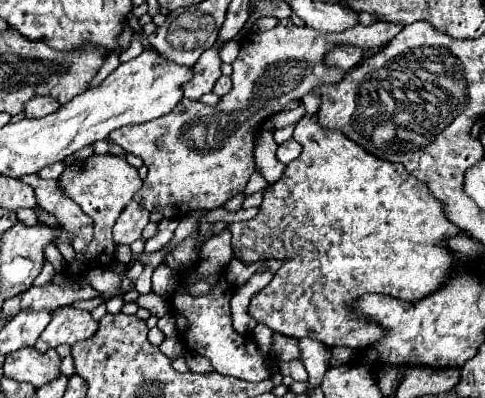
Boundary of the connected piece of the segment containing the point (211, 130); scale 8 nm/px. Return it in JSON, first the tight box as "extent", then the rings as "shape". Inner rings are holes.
{"extent":[109,19,399,219],"shape":[[[291,19],[279,21],[277,27],[271,31],[251,31],[241,39],[241,51],[239,57],[233,63],[233,89],[215,107],[205,107],[201,109],[199,101],[183,99],[179,105],[153,121],[141,123],[141,125],[131,125],[123,129],[115,129],[109,135],[109,141],[115,141],[121,145],[127,153],[135,153],[143,159],[143,163],[149,169],[147,179],[143,181],[143,187],[133,195],[133,199],[143,205],[147,211],[159,211],[169,219],[177,219],[179,215],[187,215],[193,209],[215,209],[225,205],[227,199],[235,197],[241,193],[249,181],[249,175],[255,171],[255,159],[253,159],[253,149],[255,149],[255,135],[259,133],[261,121],[269,119],[271,115],[279,113],[287,103],[303,99],[311,89],[317,87],[317,81],[321,81],[321,55],[327,53],[327,49],[333,49],[335,45],[353,45],[371,49],[377,45],[389,43],[397,33],[399,25],[387,25],[387,23],[373,23],[371,27],[365,25],[355,25],[355,29],[343,31],[343,33],[313,33],[313,29],[307,27],[297,27],[291,23]]]}

